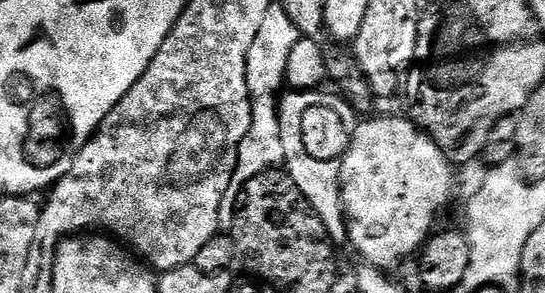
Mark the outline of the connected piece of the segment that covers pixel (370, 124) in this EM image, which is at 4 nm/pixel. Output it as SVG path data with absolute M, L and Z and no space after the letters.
M383 116L380 120L356 123L351 133L351 143L341 157L339 169L350 247L355 247L364 265L380 270L394 269L422 249L436 227L435 215L450 202L451 187L455 184L451 177L453 165L444 152L423 129L411 123L410 119L400 116Z

